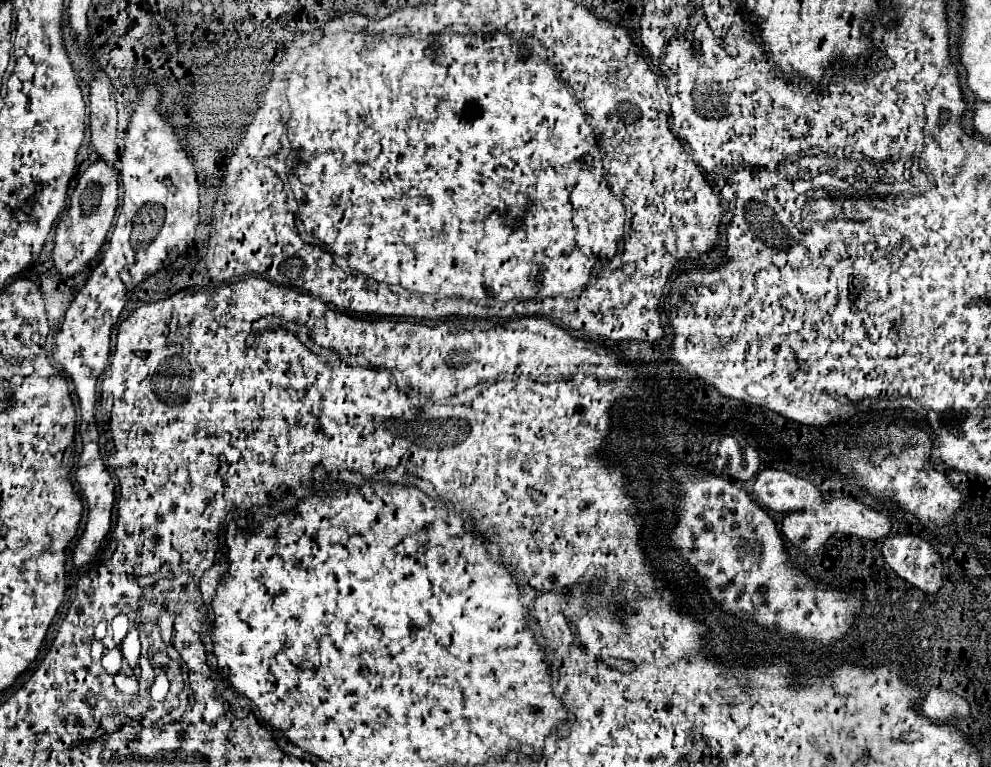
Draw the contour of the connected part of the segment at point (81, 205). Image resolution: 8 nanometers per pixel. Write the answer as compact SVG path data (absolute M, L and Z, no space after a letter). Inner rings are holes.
M102 159L92 163L70 197L68 209L62 213L56 227L56 245L54 245L54 263L62 277L72 277L82 271L100 251L118 207L118 177L116 171Z

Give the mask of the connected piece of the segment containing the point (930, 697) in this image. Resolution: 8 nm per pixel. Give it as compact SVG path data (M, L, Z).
M930 689L924 695L920 709L934 721L950 721L968 715L968 703L958 695L942 689Z

